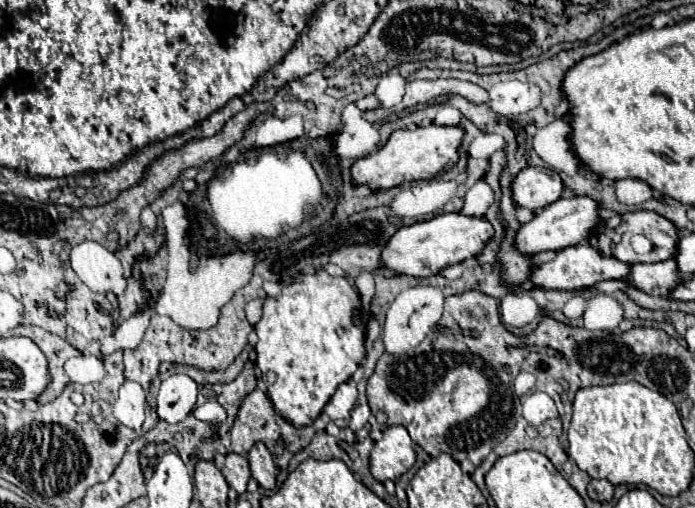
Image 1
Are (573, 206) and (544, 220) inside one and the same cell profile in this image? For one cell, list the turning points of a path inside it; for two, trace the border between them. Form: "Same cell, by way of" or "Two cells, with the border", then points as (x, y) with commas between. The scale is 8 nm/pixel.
Same cell, by way of (558, 211)

